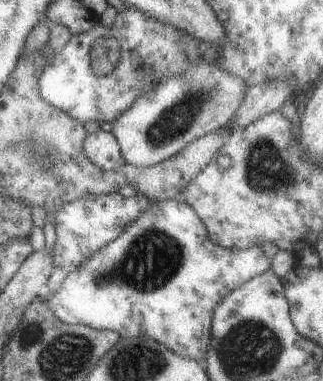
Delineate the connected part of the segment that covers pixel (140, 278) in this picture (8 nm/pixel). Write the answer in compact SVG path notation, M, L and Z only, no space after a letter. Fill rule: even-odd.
M155 200L118 237L85 258L53 293L43 289L39 298L64 323L154 339L170 353L202 362L212 309L227 293L268 270L270 262L261 246L225 248L212 243L186 202ZM136 323L140 333L136 333Z

